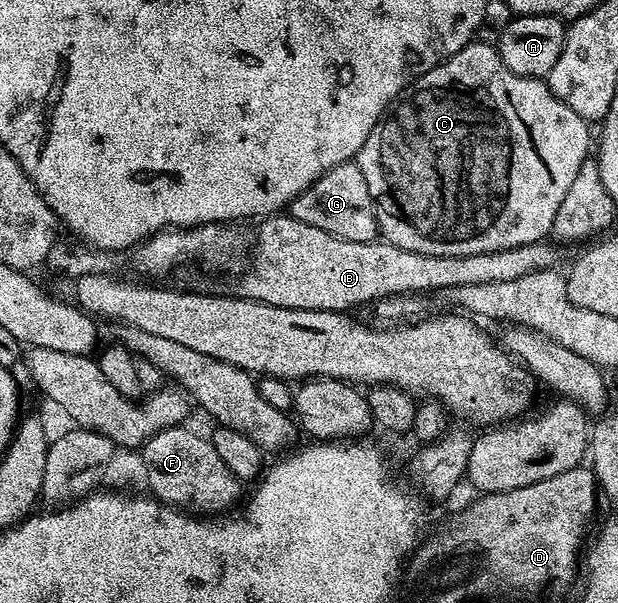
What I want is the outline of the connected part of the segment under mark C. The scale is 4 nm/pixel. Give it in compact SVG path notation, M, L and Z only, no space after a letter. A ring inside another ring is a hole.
M477 39L464 46L460 51L456 51L456 55L452 55L447 61L441 61L436 67L432 67L432 71L425 73L423 77L417 77L414 82L407 85L401 93L398 94L397 101L390 106L388 112L383 116L382 120L368 135L368 139L364 139L364 147L360 147L356 163L360 167L360 171L364 175L364 183L368 183L368 195L374 201L374 214L378 220L378 232L391 245L400 247L404 251L420 251L420 255L484 255L490 251L504 251L510 247L524 247L524 243L536 243L550 237L550 228L554 225L556 219L556 210L560 207L560 202L564 200L564 195L568 195L568 187L572 187L572 183L576 180L576 171L580 171L580 167L588 159L589 151L592 149L592 137L590 141L591 126L580 115L576 115L576 111L572 111L572 107L568 107L568 103L564 103L560 99L556 99L556 95L552 95L552 91L547 87L545 80L541 77L525 77L524 75L516 75L512 71L508 71L508 67L504 67L504 59L498 54L497 48L493 45L486 45Z

